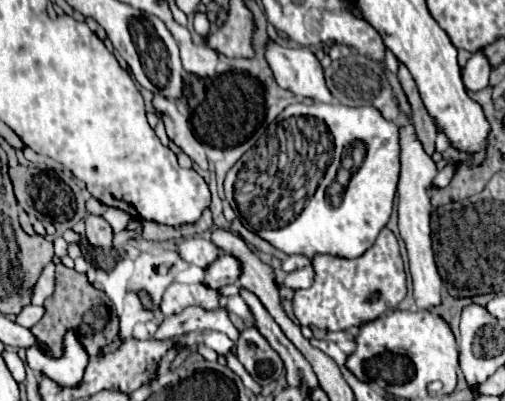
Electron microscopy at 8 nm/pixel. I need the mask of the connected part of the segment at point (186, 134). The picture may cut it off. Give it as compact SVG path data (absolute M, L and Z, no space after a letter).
M156 95L154 97L154 105L158 109L158 113L162 113L164 125L166 125L166 133L170 137L170 141L174 141L188 157L194 159L194 163L198 163L202 169L208 169L208 159L206 159L206 151L202 147L202 143L194 137L188 119L178 111L176 103L164 95Z

